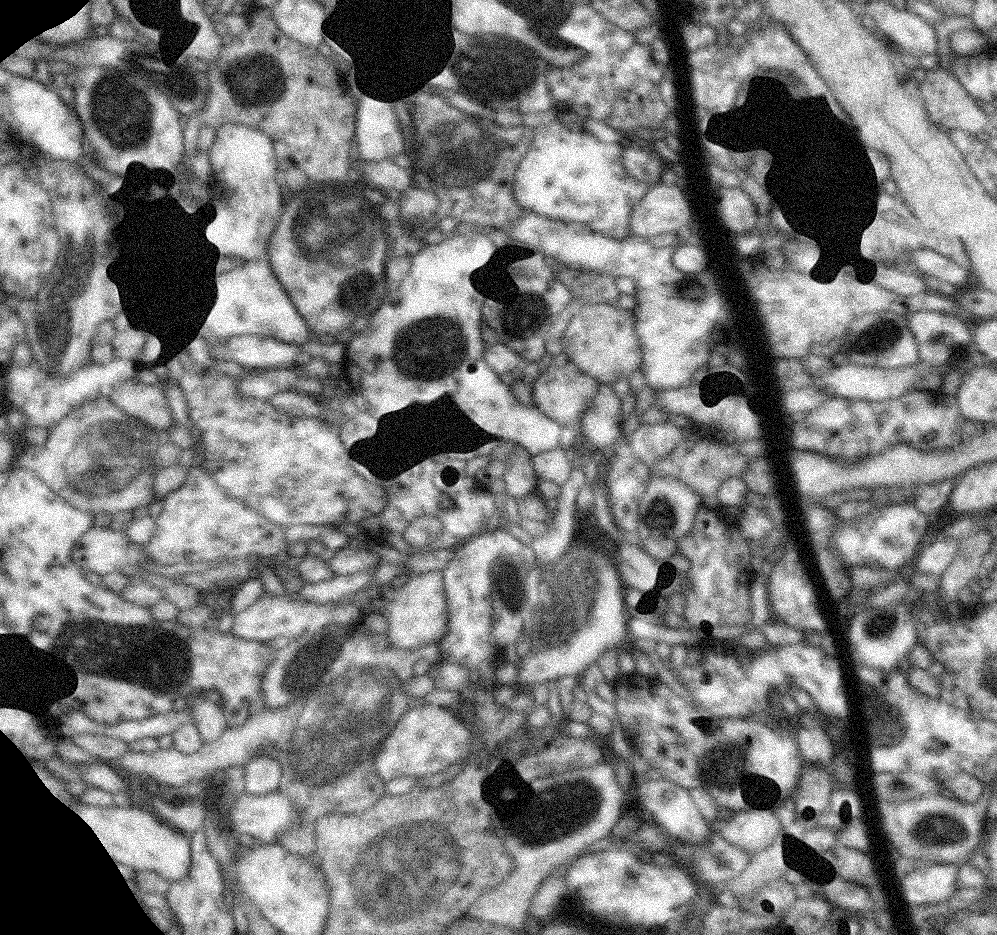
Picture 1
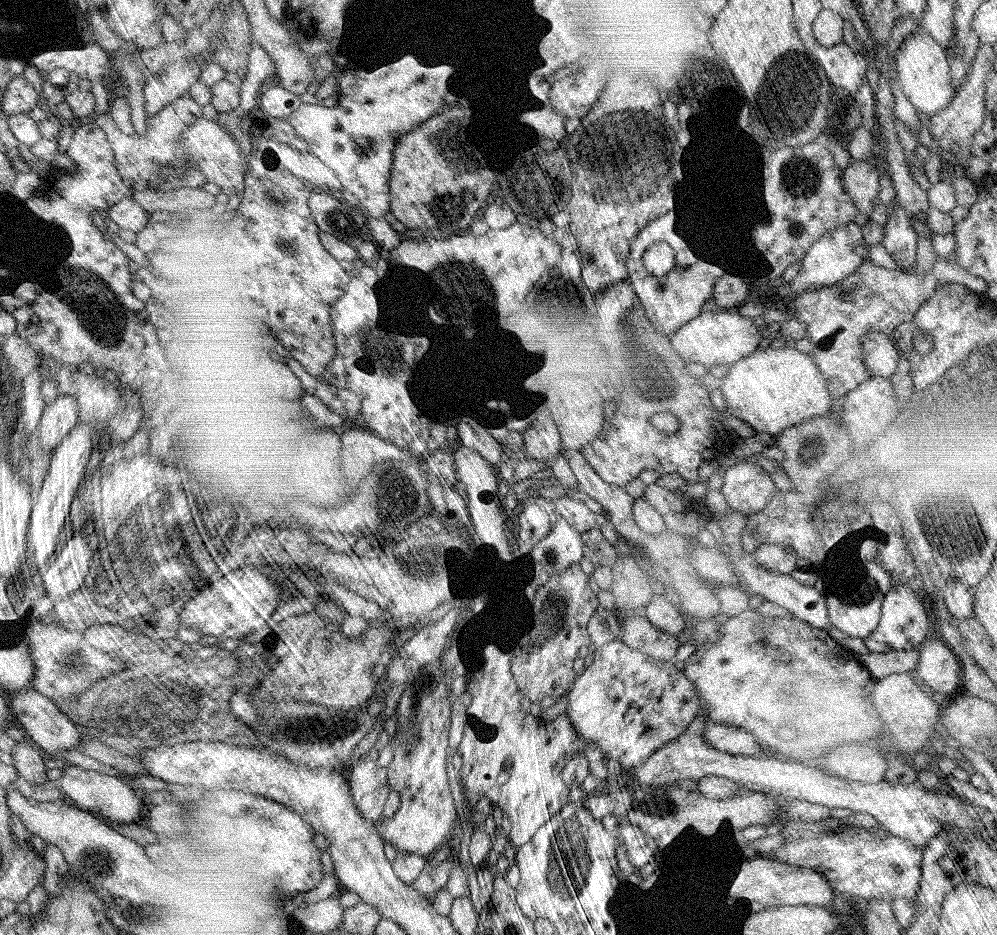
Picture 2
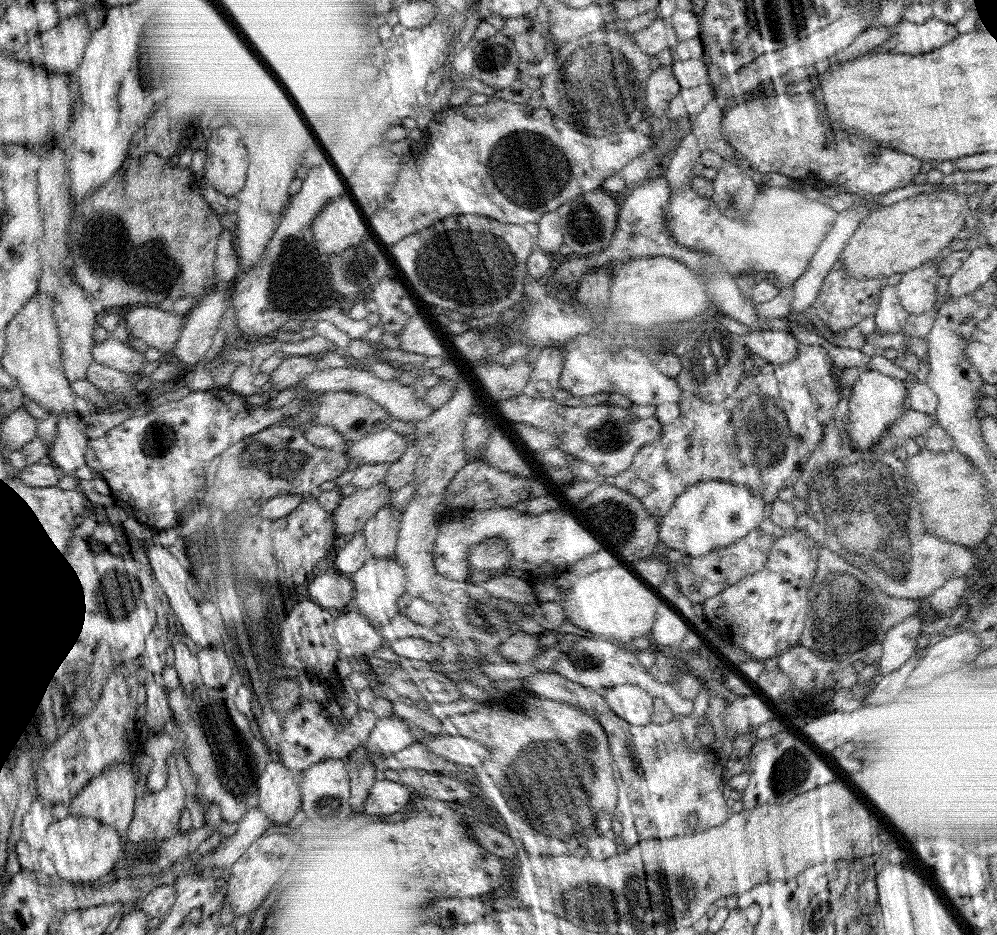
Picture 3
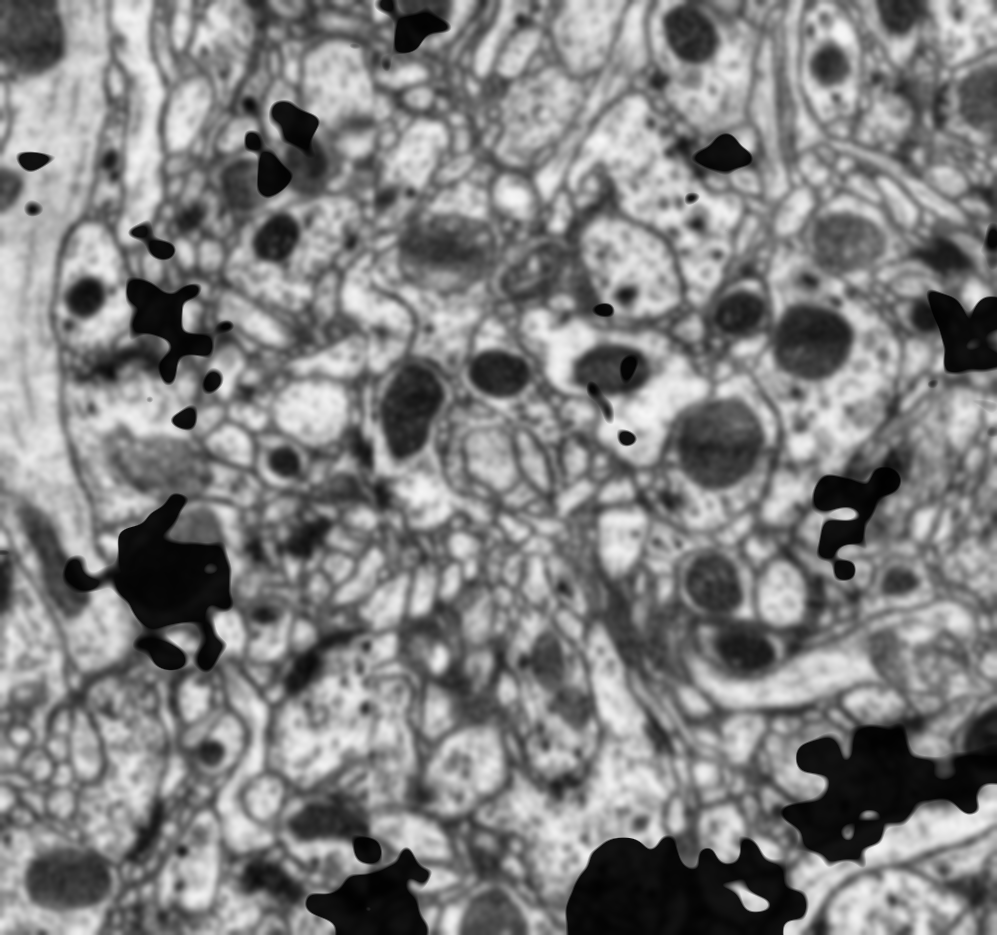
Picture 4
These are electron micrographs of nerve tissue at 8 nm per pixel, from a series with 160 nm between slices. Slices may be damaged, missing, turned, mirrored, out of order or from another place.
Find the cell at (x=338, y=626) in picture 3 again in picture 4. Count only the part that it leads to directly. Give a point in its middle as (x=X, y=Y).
(x=385, y=647)

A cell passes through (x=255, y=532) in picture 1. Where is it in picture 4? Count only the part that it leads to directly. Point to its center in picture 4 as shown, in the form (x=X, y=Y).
(x=918, y=355)

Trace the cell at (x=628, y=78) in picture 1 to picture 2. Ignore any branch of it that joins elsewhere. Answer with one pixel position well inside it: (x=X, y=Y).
(x=786, y=197)

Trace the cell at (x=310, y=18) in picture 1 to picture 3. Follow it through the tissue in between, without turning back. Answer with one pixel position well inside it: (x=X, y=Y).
(x=916, y=292)

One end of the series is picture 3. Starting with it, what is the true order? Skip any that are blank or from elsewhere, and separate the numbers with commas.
3, 4, 2, 1

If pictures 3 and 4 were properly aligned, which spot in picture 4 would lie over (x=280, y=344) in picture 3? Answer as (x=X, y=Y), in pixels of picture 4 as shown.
(x=671, y=665)

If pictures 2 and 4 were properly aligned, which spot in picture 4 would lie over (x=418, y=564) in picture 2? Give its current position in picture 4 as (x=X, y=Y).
(x=707, y=663)

